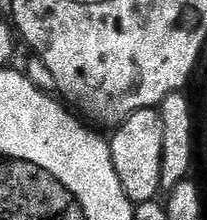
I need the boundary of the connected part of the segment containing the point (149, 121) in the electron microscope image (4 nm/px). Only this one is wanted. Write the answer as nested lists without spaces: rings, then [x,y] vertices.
[[[157,109],[132,112],[132,116],[122,119],[111,134],[114,135],[109,135],[108,141],[116,176],[120,176],[120,188],[124,188],[132,203],[155,201],[163,193],[164,120],[161,113]]]

